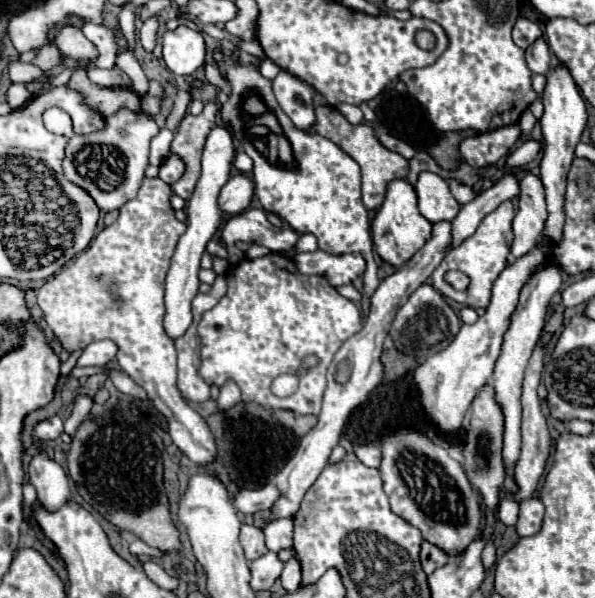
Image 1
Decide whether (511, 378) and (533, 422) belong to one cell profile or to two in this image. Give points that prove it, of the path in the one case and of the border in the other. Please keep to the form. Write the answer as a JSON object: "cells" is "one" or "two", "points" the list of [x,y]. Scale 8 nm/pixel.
{"cells":"two","points":[[512,473],[514,473],[514,467],[519,459],[522,446],[522,381],[524,380],[524,373],[529,360],[535,348],[541,342]]}

